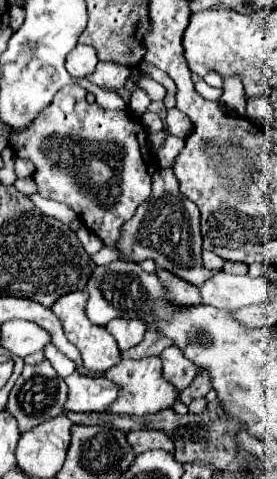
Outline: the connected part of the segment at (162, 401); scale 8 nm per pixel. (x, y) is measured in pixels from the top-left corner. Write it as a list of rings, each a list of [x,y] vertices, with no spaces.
[[[144,358],[144,360],[122,360],[118,366],[108,370],[104,376],[110,382],[116,382],[120,386],[120,394],[112,406],[108,406],[106,412],[110,414],[122,414],[122,416],[148,416],[148,414],[158,414],[160,410],[170,408],[176,402],[176,390],[170,386],[170,382],[164,380],[162,376],[162,366],[160,358]]]

